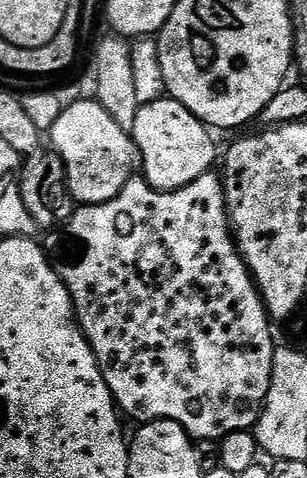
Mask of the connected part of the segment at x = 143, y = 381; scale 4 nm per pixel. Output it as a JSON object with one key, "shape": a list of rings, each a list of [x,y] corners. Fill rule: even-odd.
{"shape":[[[211,170],[200,174],[188,186],[177,188],[171,192],[160,192],[150,187],[142,178],[131,178],[108,202],[99,204],[83,204],[75,207],[68,223],[62,225],[60,231],[54,230],[44,240],[44,248],[54,267],[54,273],[64,282],[68,294],[74,303],[74,315],[86,341],[92,346],[96,362],[100,366],[100,374],[104,374],[104,382],[108,382],[108,390],[117,404],[123,417],[131,416],[137,422],[151,420],[171,420],[176,422],[195,441],[211,440],[217,442],[233,432],[244,432],[253,429],[262,412],[262,404],[266,401],[268,386],[272,378],[272,354],[276,347],[274,336],[270,333],[272,321],[262,305],[262,294],[254,285],[248,266],[242,261],[238,246],[234,242],[234,234],[230,230],[230,220],[226,216],[226,199],[222,193],[222,177]]]}

